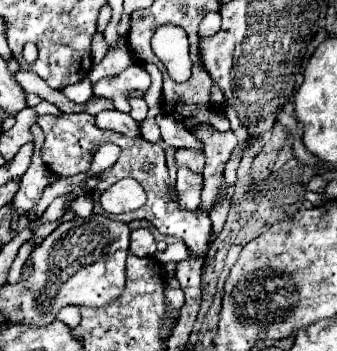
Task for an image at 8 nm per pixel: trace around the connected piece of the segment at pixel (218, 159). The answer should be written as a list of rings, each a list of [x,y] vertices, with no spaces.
[[[202,128],[200,132],[194,132],[194,136],[200,136],[200,140],[204,140],[204,154],[206,154],[206,166],[202,170],[204,182],[202,182],[202,194],[200,194],[202,198],[200,210],[210,212],[216,200],[216,194],[220,190],[220,182],[224,180],[226,162],[230,160],[234,148],[238,146],[238,140],[232,130],[222,134],[218,130]]]

